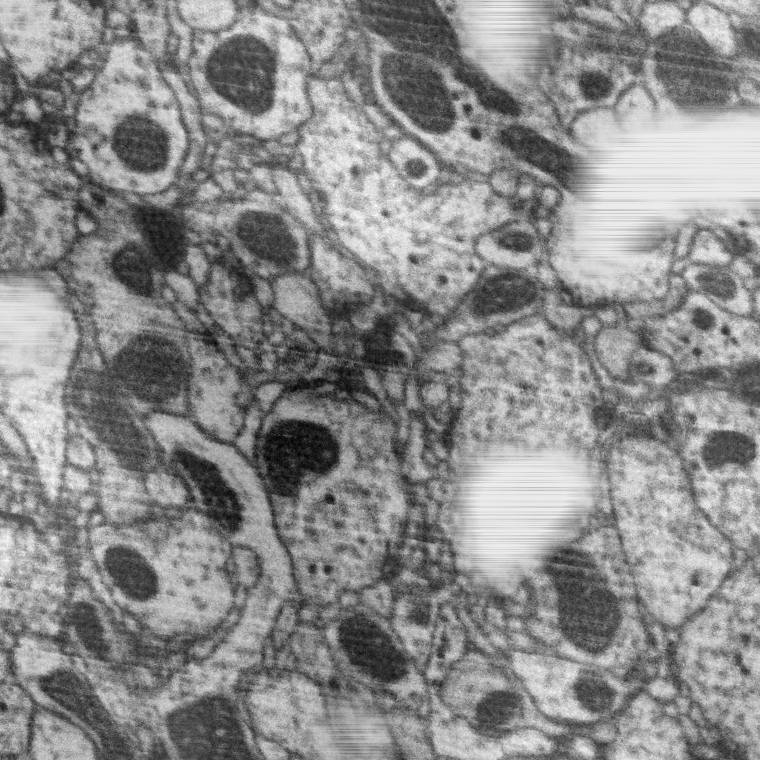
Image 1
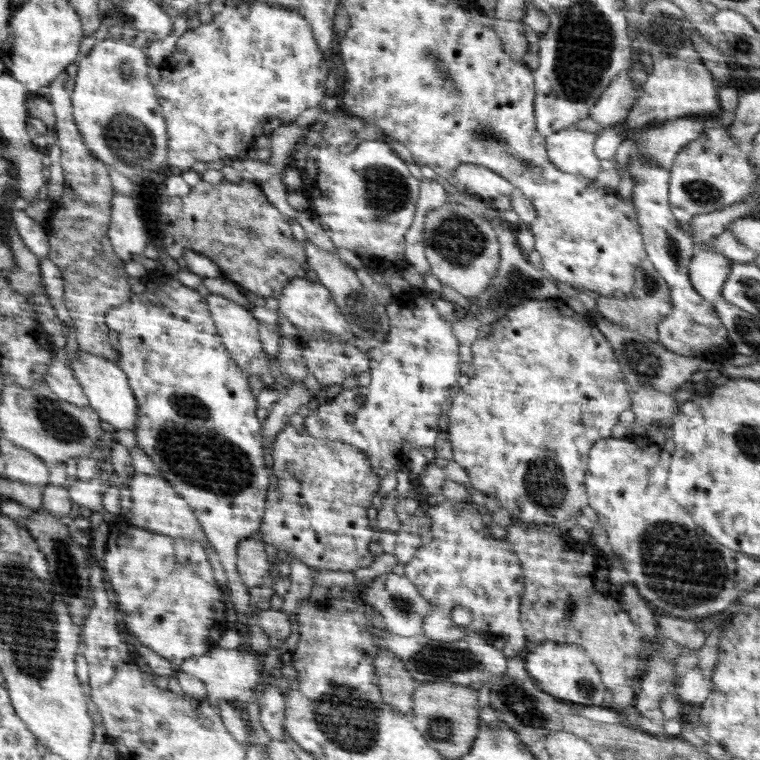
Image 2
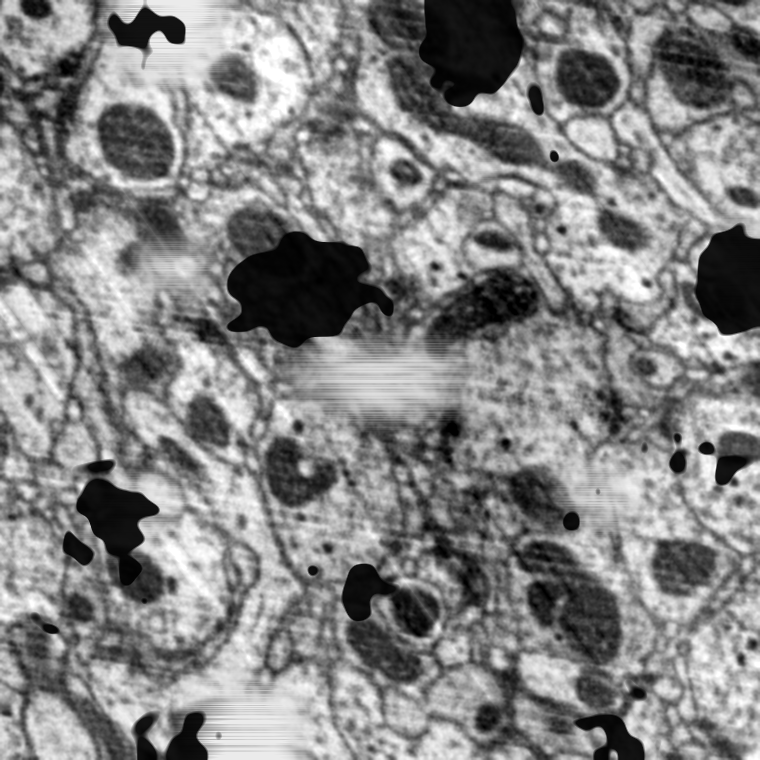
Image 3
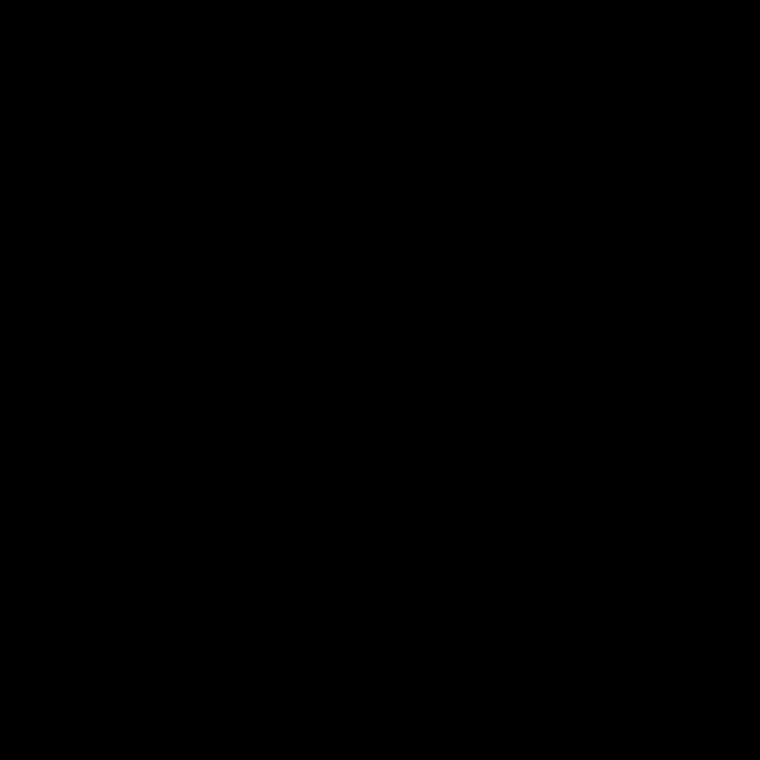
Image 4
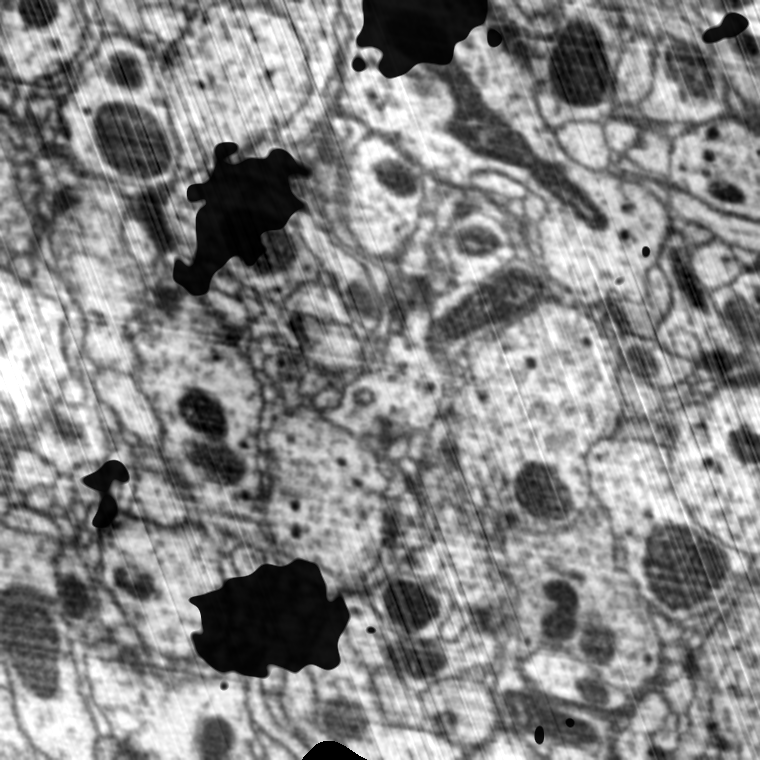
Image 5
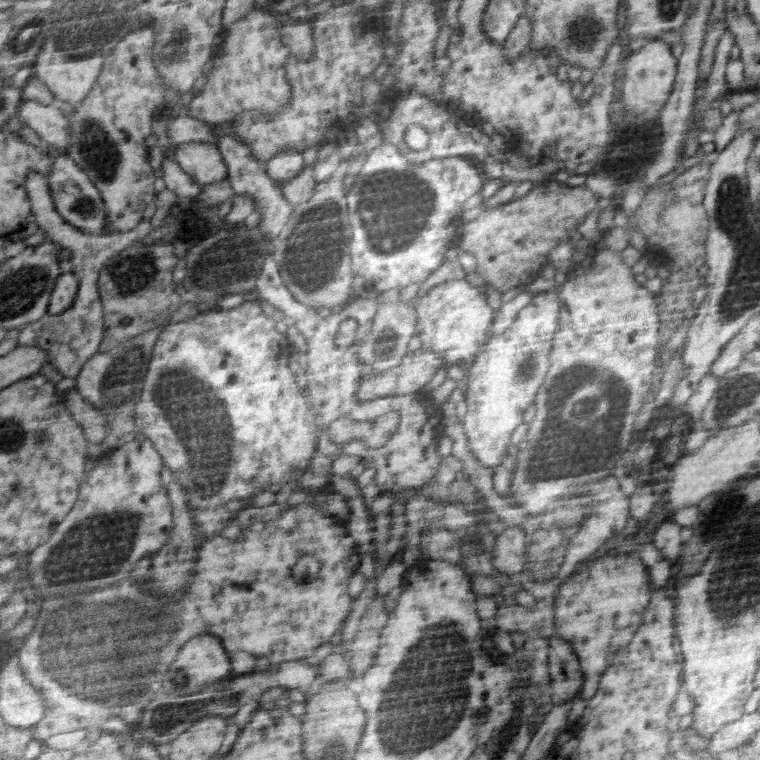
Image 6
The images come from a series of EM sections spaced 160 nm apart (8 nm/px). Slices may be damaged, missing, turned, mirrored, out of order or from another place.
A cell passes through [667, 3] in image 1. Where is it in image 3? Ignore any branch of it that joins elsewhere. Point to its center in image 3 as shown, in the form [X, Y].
[645, 32]

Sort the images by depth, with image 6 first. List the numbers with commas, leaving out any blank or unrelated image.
6, 2, 5, 3, 1

